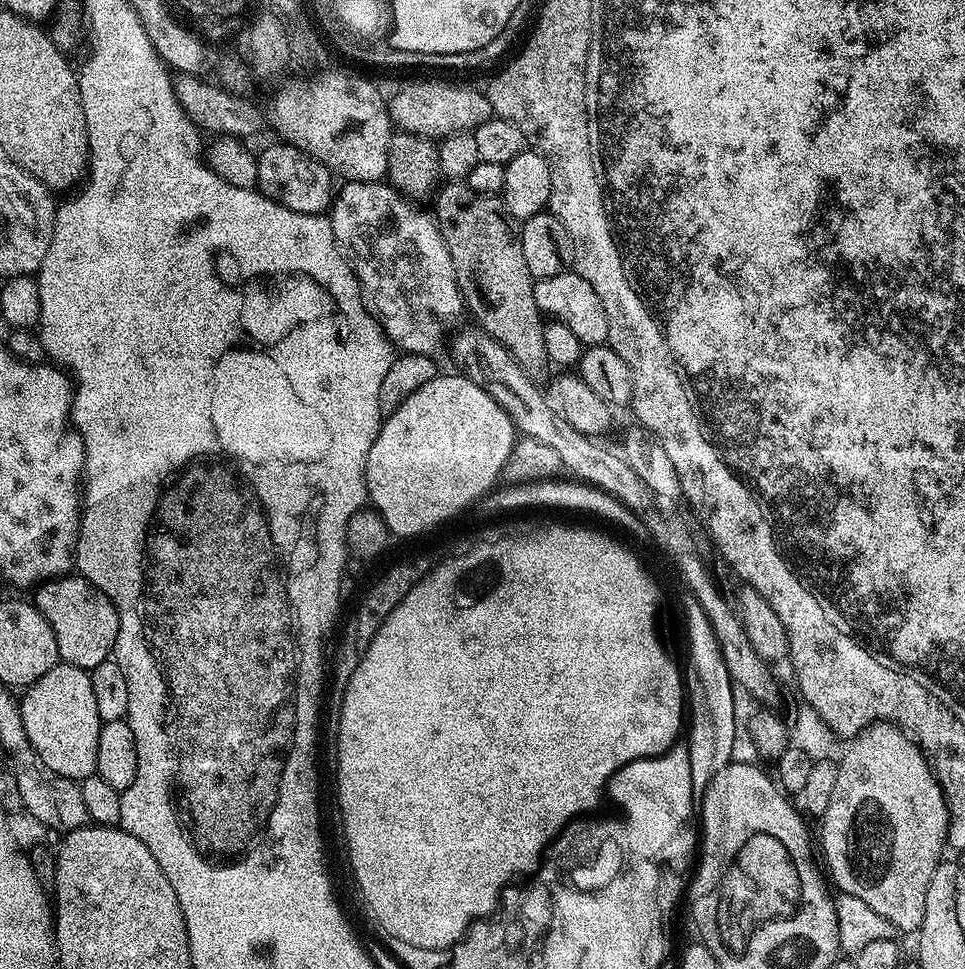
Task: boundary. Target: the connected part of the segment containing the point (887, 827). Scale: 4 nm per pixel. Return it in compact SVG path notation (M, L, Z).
M887 722L872 724L869 728L864 728L856 736L851 737L848 749L844 752L844 757L838 760L836 769L838 779L834 782L834 794L830 794L830 806L826 806L820 824L820 844L824 847L824 860L828 863L827 875L832 875L831 883L837 884L840 892L850 894L854 898L862 898L874 914L882 914L886 922L890 922L901 933L919 933L924 915L926 914L926 890L930 886L930 878L934 878L934 870L942 863L940 856L944 852L944 840L946 844L946 833L948 832L948 807L944 802L944 792L940 789L940 784L936 781L936 774L933 765L929 764L927 755L920 751L918 745L913 742L910 736L905 735L895 725Z

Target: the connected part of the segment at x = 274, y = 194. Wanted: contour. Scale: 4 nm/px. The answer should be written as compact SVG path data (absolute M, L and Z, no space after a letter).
M287 142L275 143L262 149L256 156L259 191L298 214L319 216L327 213L334 199L333 173L329 172L323 162L309 156L304 149L296 148Z

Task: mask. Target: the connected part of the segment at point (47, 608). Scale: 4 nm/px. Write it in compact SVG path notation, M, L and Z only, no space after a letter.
M69 574L44 581L35 592L34 603L42 618L50 622L50 630L54 630L54 642L58 642L63 663L91 670L113 655L120 623L116 607L102 590L79 574Z

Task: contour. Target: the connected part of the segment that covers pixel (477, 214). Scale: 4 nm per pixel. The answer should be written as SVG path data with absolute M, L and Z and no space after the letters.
M466 182L441 183L435 196L436 228L442 234L442 242L446 242L446 250L450 250L465 309L470 316L472 312L480 323L477 325L486 326L488 335L516 359L527 376L540 378L544 367L550 364L543 341L546 324L534 298L530 266L526 266L517 229L504 210L503 199L478 194Z

